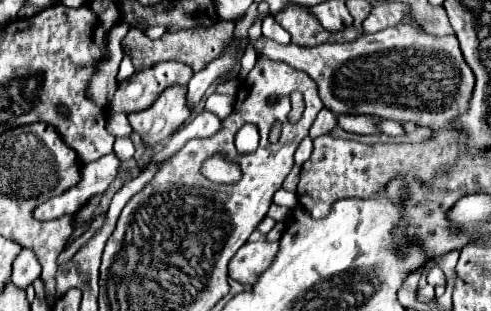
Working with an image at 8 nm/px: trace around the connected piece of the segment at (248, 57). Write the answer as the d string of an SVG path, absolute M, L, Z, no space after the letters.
M249 45L242 57L241 69L236 76L236 79L239 82L242 82L244 79L246 79L247 75L251 71L251 69L253 69L257 60L258 60L257 54L256 54L254 48L251 45Z

